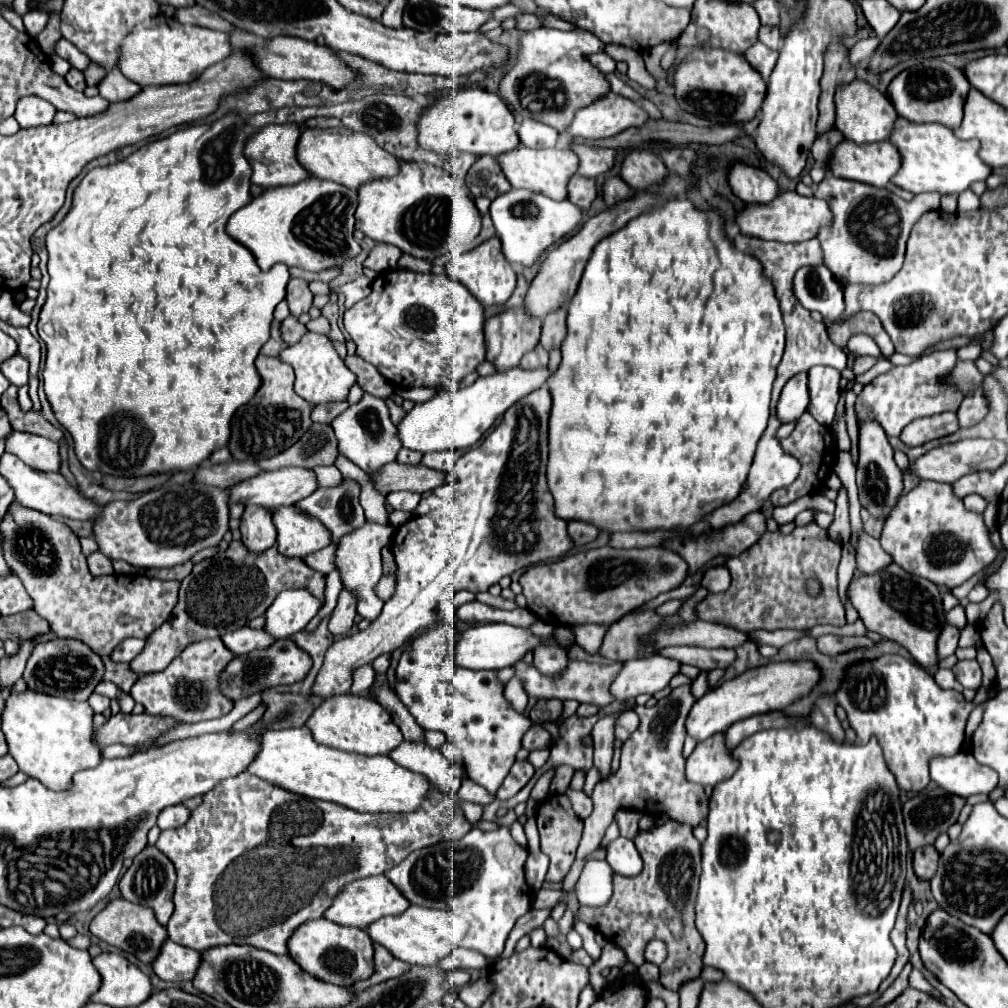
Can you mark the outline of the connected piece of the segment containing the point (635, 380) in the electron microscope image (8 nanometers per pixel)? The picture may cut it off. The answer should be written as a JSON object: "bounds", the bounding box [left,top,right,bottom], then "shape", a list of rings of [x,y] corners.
{"bounds":[546,198,784,532],"shape":[[[674,198],[668,200],[666,204],[662,204],[660,208],[654,208],[634,220],[630,220],[622,230],[606,236],[604,240],[600,240],[600,244],[594,248],[586,270],[582,274],[580,286],[568,306],[568,334],[562,342],[562,362],[560,368],[556,370],[556,374],[552,374],[548,378],[548,388],[552,394],[552,412],[550,412],[550,432],[548,432],[548,468],[546,468],[546,476],[548,476],[548,488],[552,492],[554,504],[556,504],[556,516],[560,516],[562,520],[584,520],[590,522],[592,526],[596,526],[600,532],[652,532],[652,530],[672,530],[672,528],[688,528],[696,522],[700,522],[704,516],[708,516],[714,508],[718,508],[720,504],[728,504],[732,502],[740,490],[744,480],[748,478],[748,470],[752,466],[752,458],[756,452],[756,444],[760,440],[760,436],[766,430],[768,418],[770,418],[770,392],[772,392],[772,384],[776,378],[776,366],[782,360],[782,352],[784,352],[784,324],[782,324],[782,312],[778,306],[778,300],[774,296],[774,288],[770,284],[768,278],[762,276],[762,264],[754,258],[748,256],[740,250],[734,248],[734,244],[728,240],[726,232],[724,232],[724,220],[718,212],[700,212],[696,210],[696,206],[686,200],[686,198]]]}

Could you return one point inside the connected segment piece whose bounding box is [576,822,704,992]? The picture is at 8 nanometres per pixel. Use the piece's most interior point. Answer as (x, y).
(659, 903)

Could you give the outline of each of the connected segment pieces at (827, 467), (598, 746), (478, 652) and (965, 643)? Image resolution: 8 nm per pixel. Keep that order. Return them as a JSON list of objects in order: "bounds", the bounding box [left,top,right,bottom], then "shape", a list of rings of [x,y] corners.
[{"bounds":[770,412,834,506],"shape":[[[804,412],[798,418],[792,434],[788,438],[784,438],[780,444],[782,444],[782,448],[786,452],[790,452],[792,456],[796,456],[802,462],[802,472],[800,472],[796,482],[792,482],[788,488],[780,488],[778,492],[774,492],[770,496],[774,506],[786,506],[786,504],[790,504],[790,502],[794,502],[794,500],[798,500],[798,498],[802,498],[806,494],[814,494],[820,488],[820,484],[826,482],[826,478],[828,478],[830,470],[832,470],[832,464],[834,464],[834,456],[832,456],[834,440],[832,440],[832,434],[828,436],[828,428],[818,424],[808,412]]]},{"bounds":[592,712,620,778],"shape":[[[620,712],[602,716],[594,730],[592,730],[592,740],[594,740],[594,764],[600,768],[602,778],[610,776],[610,762],[612,762],[612,746],[614,746],[614,724],[618,720]]]},{"bounds":[456,624,558,670],"shape":[[[510,624],[472,626],[466,632],[462,632],[462,640],[456,644],[456,662],[470,670],[502,670],[522,660],[526,652],[532,652],[536,648],[536,644],[558,644],[558,642],[554,636],[540,638],[534,636],[528,628],[516,628]]]},{"bounds":[958,626,980,648],"shape":[[[966,626],[962,632],[960,632],[960,642],[958,642],[958,648],[968,648],[968,646],[978,646],[980,644],[980,632],[976,626]]]}]

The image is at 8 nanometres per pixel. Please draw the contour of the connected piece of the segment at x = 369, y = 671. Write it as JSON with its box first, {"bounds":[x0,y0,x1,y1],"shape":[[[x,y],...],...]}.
{"bounds":[352,664,376,694],"shape":[[[364,664],[360,668],[356,668],[352,672],[352,678],[354,678],[354,684],[352,684],[352,692],[354,694],[360,694],[362,690],[370,688],[374,684],[374,678],[376,678],[376,672],[372,668],[372,664]]]}

